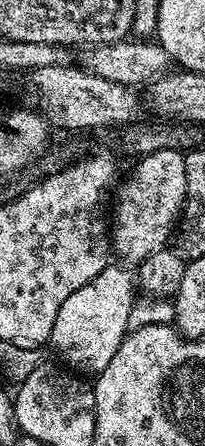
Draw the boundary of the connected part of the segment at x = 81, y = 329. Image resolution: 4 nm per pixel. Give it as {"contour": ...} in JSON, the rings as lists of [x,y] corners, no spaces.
{"contour":[[[109,264],[102,272],[98,273],[89,283],[82,285],[77,291],[69,296],[57,312],[56,323],[53,324],[50,345],[54,347],[59,359],[68,369],[77,371],[81,374],[91,373],[91,376],[98,375],[109,366],[127,336],[130,326],[128,324],[129,316],[135,303],[134,294],[137,294],[137,276],[136,273],[126,265]]]}

